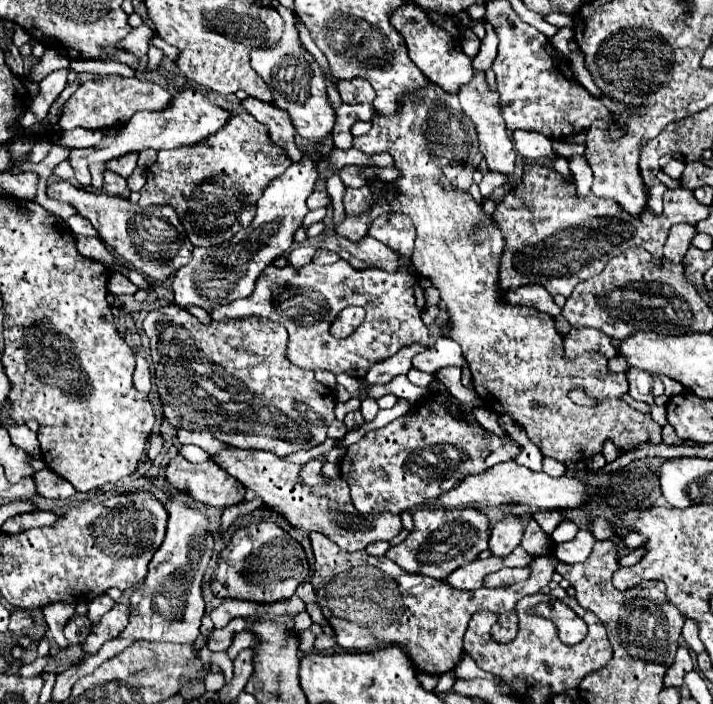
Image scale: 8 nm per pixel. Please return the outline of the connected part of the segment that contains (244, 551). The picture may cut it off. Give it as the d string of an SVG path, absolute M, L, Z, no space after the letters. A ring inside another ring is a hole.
M263 520L239 528L233 534L229 546L217 558L211 590L217 598L279 602L295 594L295 588L307 578L307 572L309 564L301 544L283 532L273 520Z

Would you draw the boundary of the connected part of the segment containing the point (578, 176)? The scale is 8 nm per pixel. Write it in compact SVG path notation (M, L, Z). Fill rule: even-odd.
M571 156L569 158L569 168L575 176L577 196L585 198L591 192L591 184L593 184L593 170L591 170L589 162L583 156Z

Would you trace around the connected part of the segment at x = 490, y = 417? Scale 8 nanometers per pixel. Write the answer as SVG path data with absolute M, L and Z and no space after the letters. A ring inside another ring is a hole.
M475 406L475 408L481 408L481 410L477 410L477 414L473 414L475 420L477 420L479 424L483 424L487 430L497 432L501 438L505 438L505 436L503 436L503 430L501 430L499 424L497 424L497 414L491 412L491 410L487 410L487 408L483 408L483 406Z

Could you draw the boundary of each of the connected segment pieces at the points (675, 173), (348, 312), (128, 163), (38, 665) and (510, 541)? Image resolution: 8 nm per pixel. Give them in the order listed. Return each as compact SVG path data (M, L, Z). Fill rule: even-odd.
M672 160L666 166L662 168L662 170L669 175L671 178L675 180L679 180L682 176L685 164L679 160Z
M345 308L339 312L339 316L333 320L329 332L335 338L347 338L351 336L359 324L365 320L365 310L363 308Z
M131 152L129 156L119 156L117 160L109 160L105 166L107 166L107 170L121 174L123 178L129 178L133 174L133 170L137 168L137 152Z
M39 657L30 664L22 665L19 674L23 677L33 678L44 671L48 662L48 657Z
M505 518L503 522L497 522L489 538L491 554L497 558L509 556L515 550L515 546L521 542L521 536L523 536L523 526L515 518Z

